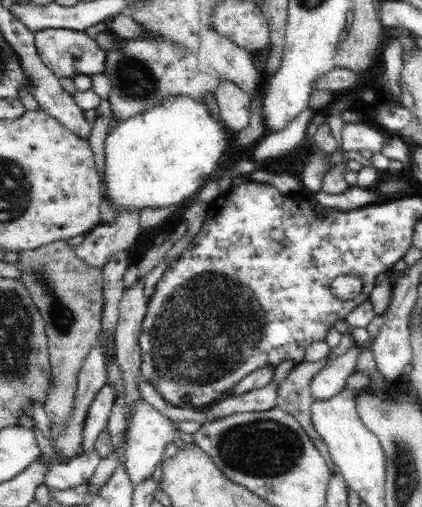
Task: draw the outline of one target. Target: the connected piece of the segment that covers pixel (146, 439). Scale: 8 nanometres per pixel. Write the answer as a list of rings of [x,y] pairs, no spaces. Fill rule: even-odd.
[[[144,399],[135,403],[132,415],[129,415],[129,427],[127,435],[127,450],[126,450],[126,471],[132,483],[137,486],[146,478],[152,477],[156,465],[164,459],[165,449],[169,444],[179,438],[179,424],[168,416],[162,415],[157,409],[154,409],[150,403]]]

